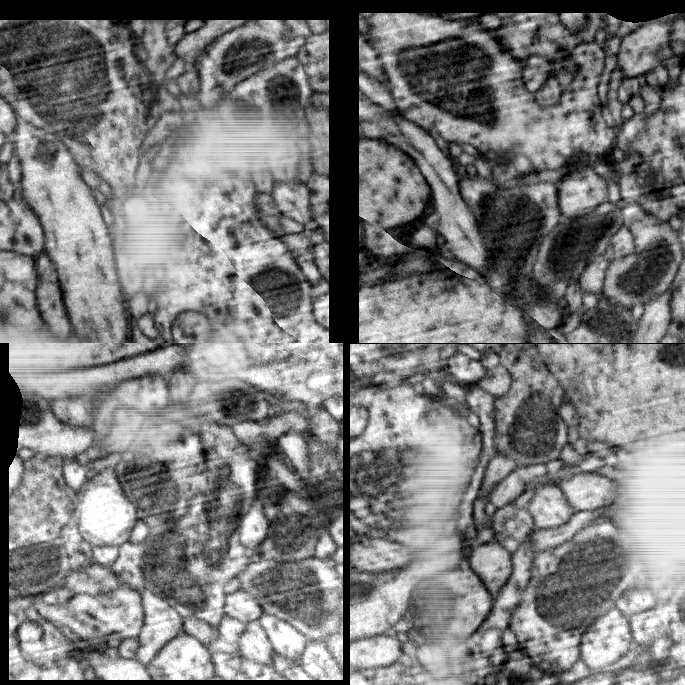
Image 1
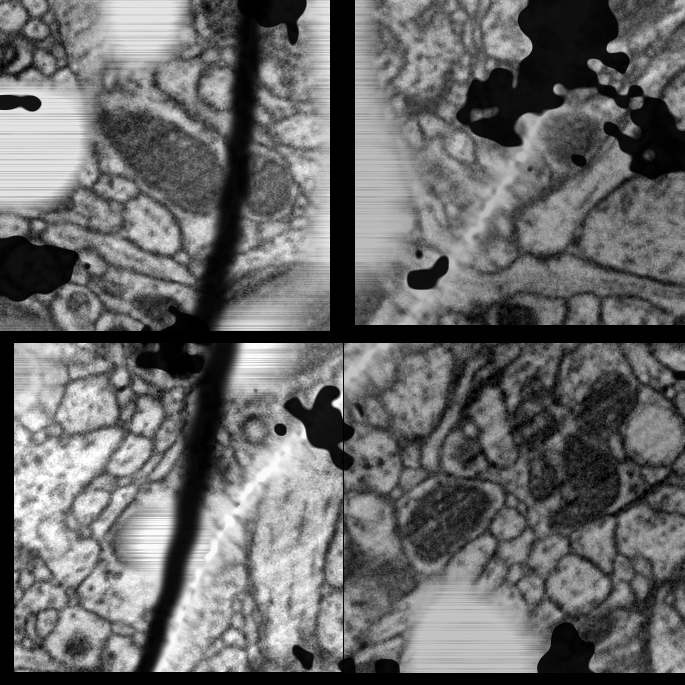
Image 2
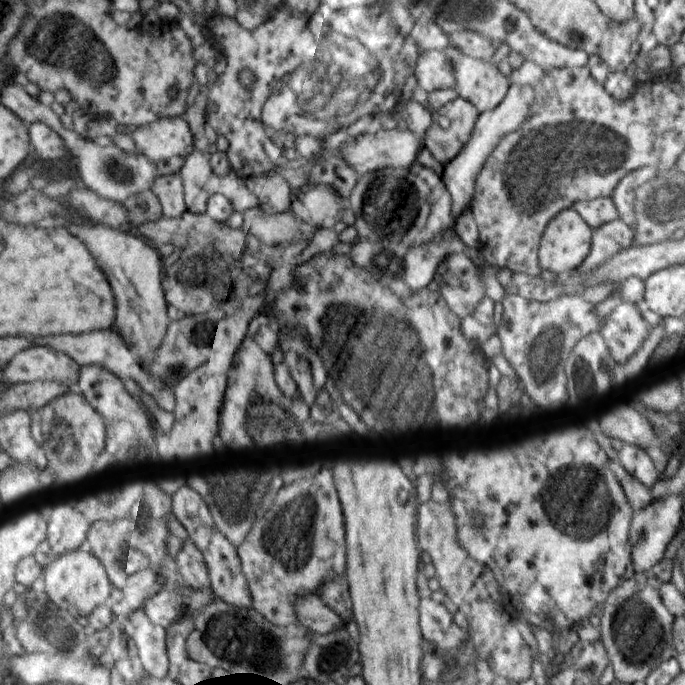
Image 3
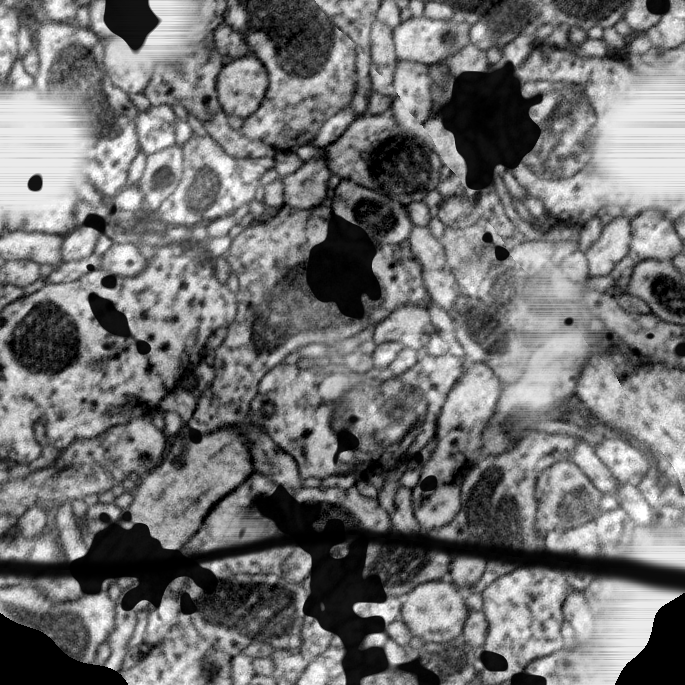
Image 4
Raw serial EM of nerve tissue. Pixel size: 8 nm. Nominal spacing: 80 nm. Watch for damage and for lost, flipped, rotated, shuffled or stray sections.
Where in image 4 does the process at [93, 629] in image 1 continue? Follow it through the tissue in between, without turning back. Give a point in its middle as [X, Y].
[523, 609]

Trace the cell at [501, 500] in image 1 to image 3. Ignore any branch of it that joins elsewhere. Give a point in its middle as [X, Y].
[432, 71]

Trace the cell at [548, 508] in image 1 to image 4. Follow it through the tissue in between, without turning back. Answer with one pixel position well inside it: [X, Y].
[426, 42]

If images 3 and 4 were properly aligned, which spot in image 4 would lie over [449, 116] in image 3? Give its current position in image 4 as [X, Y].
[424, 87]

